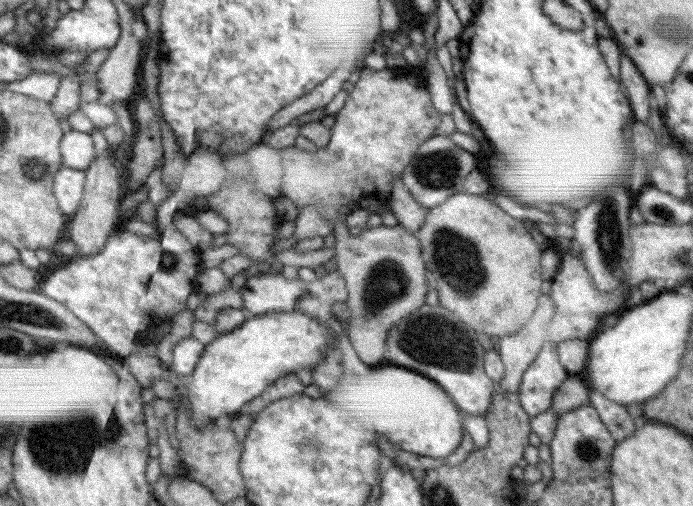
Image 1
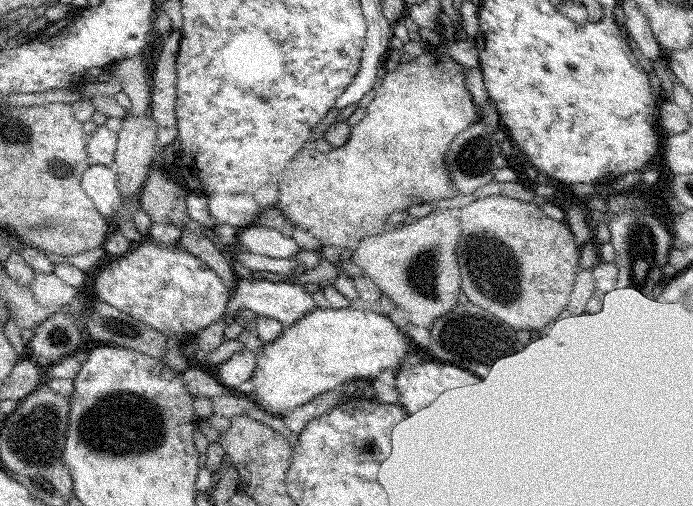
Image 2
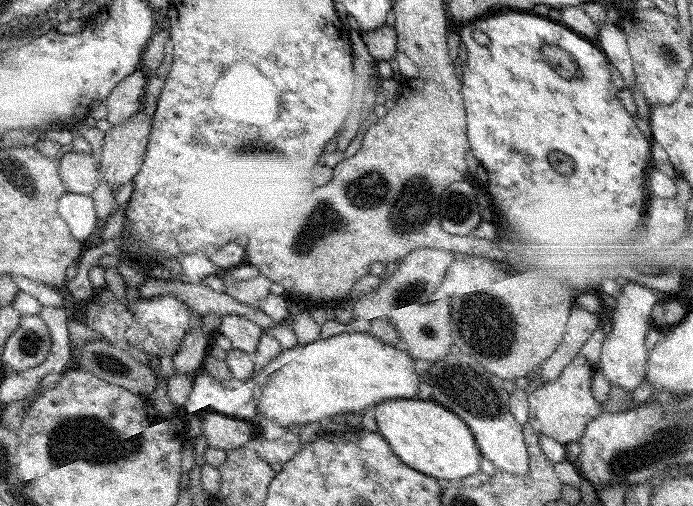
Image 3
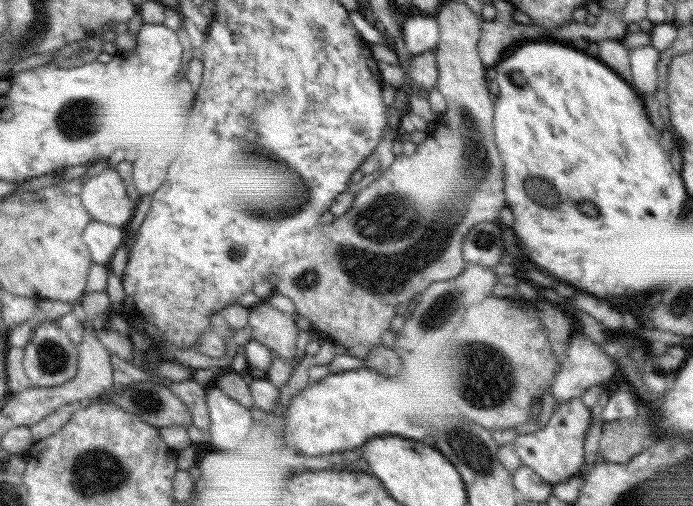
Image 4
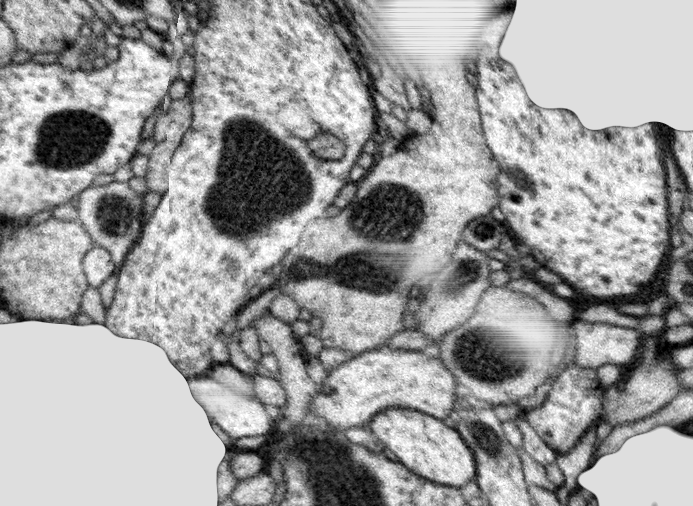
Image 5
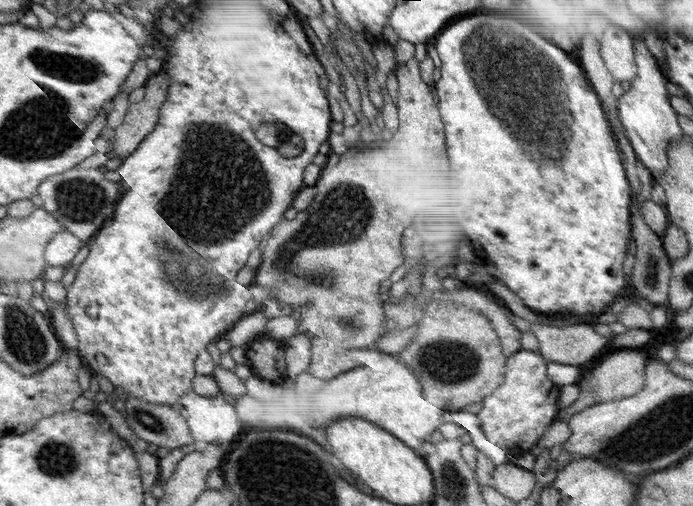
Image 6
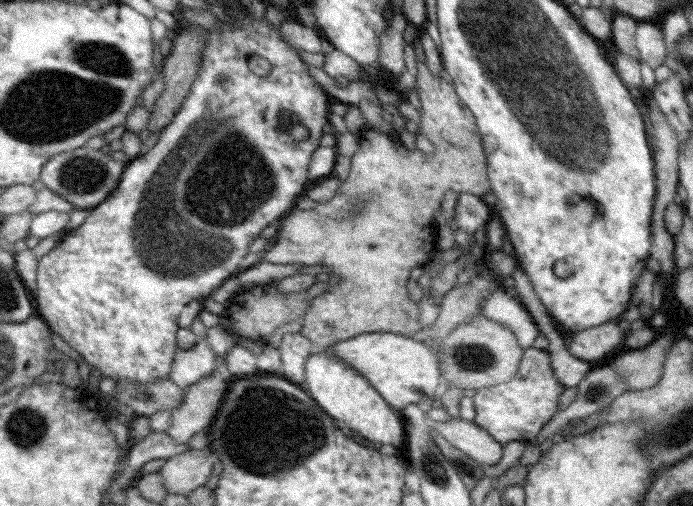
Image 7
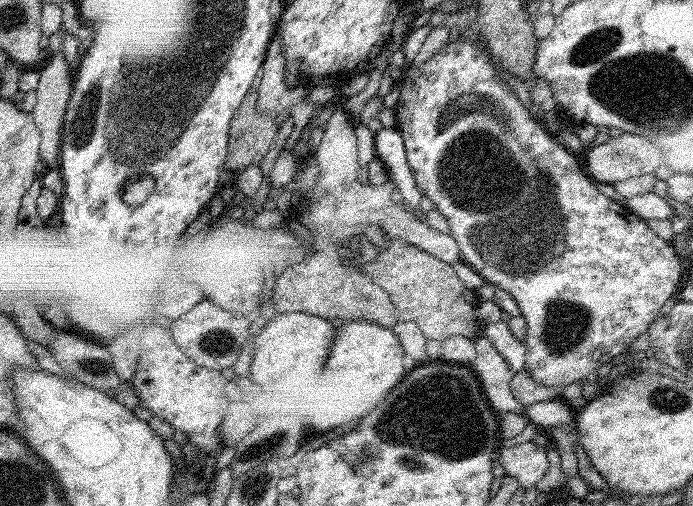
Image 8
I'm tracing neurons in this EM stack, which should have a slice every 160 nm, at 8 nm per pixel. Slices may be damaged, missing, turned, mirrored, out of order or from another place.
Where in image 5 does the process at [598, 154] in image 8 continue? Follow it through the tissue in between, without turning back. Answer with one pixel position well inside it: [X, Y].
[112, 215]

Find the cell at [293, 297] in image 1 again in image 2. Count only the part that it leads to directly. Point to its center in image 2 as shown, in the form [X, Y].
[285, 302]

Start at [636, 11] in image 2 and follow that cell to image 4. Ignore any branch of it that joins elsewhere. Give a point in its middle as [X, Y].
[643, 61]

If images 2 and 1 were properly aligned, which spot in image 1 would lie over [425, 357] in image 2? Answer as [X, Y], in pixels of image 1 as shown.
[387, 360]

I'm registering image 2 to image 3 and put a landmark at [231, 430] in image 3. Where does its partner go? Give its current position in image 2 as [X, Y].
[250, 403]

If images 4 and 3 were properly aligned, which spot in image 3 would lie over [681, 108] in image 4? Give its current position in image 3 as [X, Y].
[652, 64]

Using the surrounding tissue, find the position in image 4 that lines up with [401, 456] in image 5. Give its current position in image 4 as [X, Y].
[383, 475]

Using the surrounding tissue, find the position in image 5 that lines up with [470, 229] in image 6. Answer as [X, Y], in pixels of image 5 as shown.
[525, 234]

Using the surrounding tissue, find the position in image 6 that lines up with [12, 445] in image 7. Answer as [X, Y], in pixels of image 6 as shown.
[33, 468]

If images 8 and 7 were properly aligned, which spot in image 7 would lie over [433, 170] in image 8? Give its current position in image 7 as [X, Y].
[269, 185]

